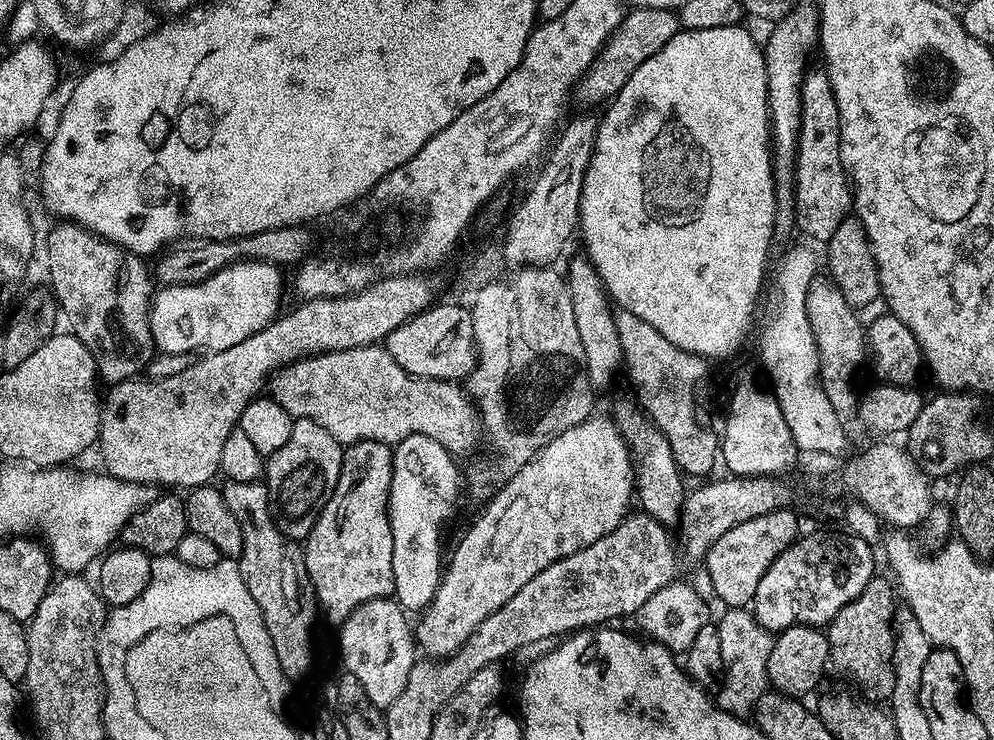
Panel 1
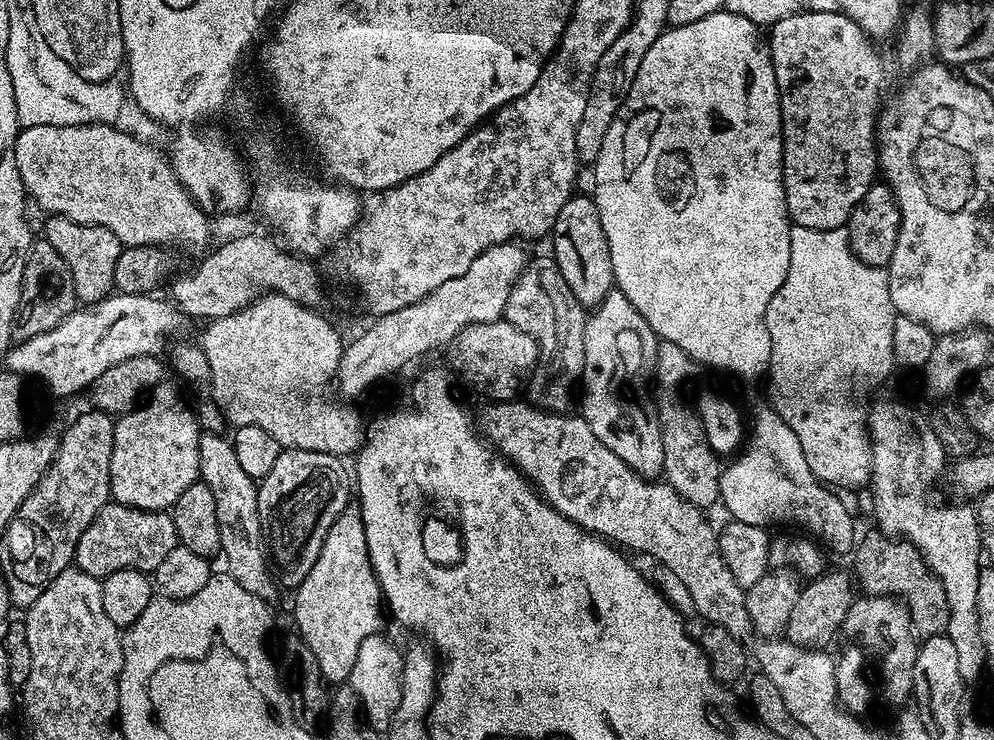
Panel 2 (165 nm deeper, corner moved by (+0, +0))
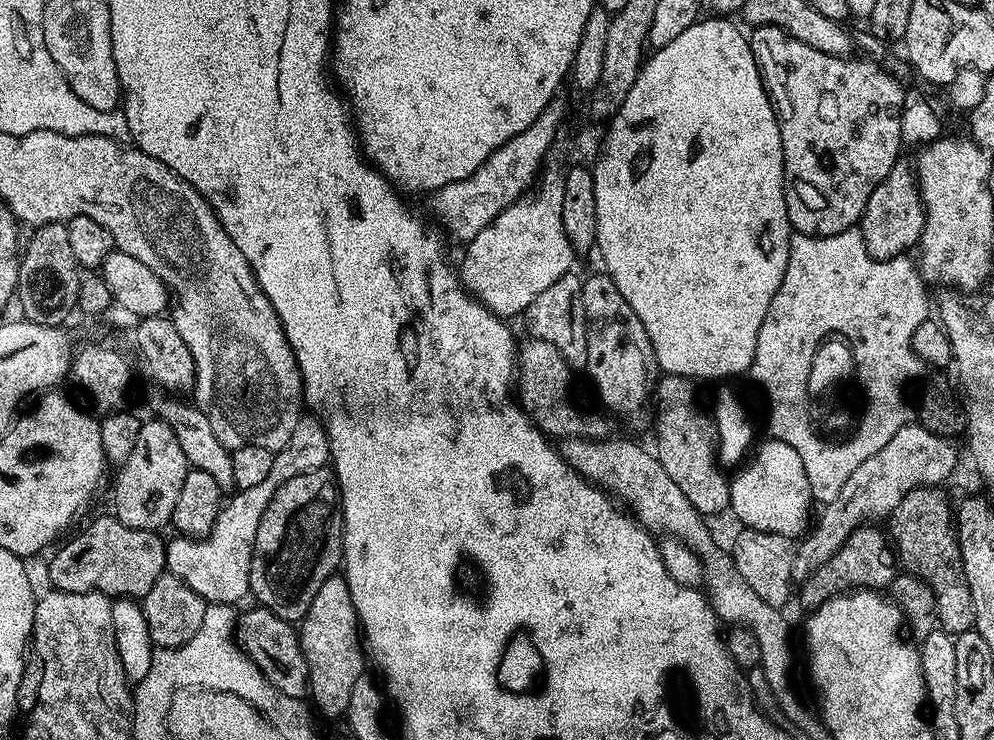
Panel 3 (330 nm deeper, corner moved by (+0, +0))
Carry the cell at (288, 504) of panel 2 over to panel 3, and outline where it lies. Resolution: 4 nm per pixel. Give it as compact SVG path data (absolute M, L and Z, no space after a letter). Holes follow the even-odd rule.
M325 466L290 478L274 494L274 498L270 498L262 514L262 522L258 522L258 534L252 543L252 561L248 575L251 599L256 599L253 601L259 607L278 614L278 618L289 622L303 620L306 610L310 610L310 602L314 602L314 594L318 594L322 587L322 582L326 582L326 578L330 578L341 567L343 550L344 513L333 469Z

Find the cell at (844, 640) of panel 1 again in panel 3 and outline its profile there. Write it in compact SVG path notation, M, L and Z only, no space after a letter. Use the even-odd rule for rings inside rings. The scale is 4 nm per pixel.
M925 486L910 490L908 494L895 506L886 517L887 535L894 549L895 559L899 567L909 576L916 576L932 588L936 603L936 618L939 627L950 633L973 631L976 619L974 618L974 604L970 598L968 583L964 577L964 567L960 565L960 542L956 539L954 527L954 512L948 509L948 500L940 493L936 486Z

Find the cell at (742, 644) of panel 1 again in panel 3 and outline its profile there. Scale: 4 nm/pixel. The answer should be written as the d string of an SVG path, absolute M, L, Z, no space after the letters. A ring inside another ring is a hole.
M914 422L898 430L878 453L866 458L850 474L834 501L823 507L824 512L818 524L814 524L809 531L810 537L795 549L791 564L793 581L803 582L814 569L828 561L856 528L875 521L872 520L874 518L887 517L910 490L926 485L941 485L941 481L953 472L958 462L958 450L954 442L951 437L934 434Z

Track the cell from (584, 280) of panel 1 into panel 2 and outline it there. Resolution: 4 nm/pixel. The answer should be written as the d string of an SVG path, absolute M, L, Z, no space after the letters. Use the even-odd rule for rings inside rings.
M574 194L567 200L554 222L550 233L551 240L552 252L556 255L554 263L562 274L568 292L585 310L596 309L604 301L606 294L613 291L616 279L614 278L614 266L610 262L610 248L606 246L606 238L602 234L602 224L596 213L596 202L591 195Z

